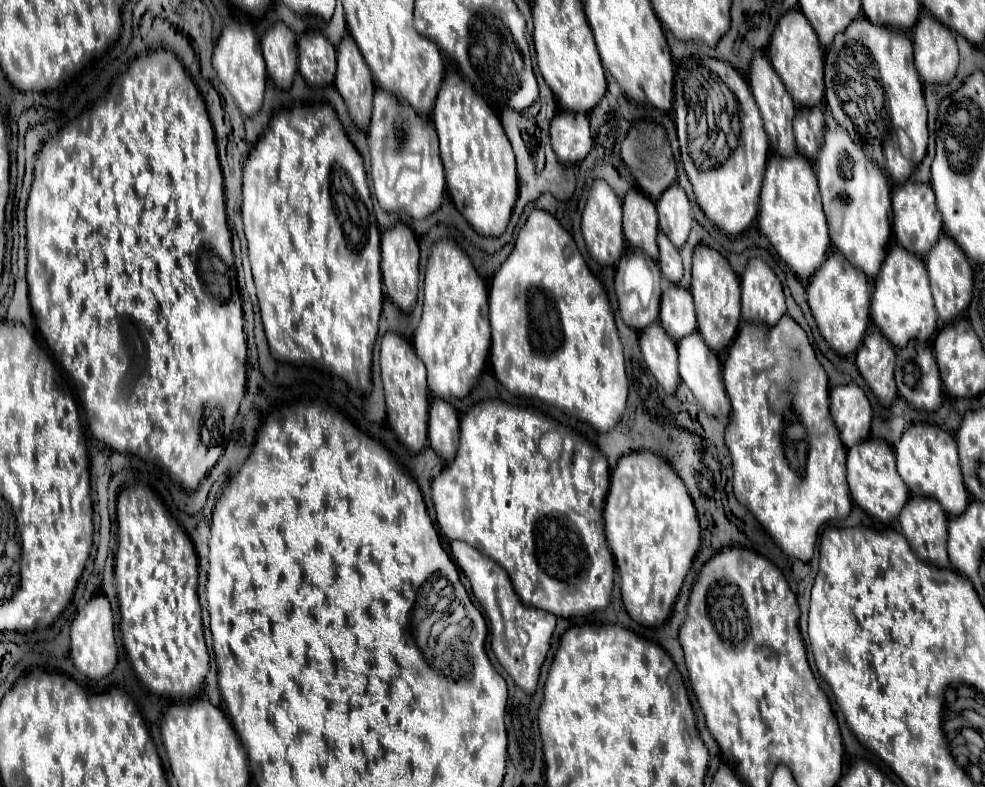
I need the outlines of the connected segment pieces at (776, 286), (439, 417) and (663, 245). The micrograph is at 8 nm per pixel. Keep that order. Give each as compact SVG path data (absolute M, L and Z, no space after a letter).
M751 258L741 278L741 314L747 322L775 326L787 312L783 284L763 258Z
M433 400L429 410L429 444L445 460L453 460L457 450L459 418L445 400Z
M659 232L657 236L657 244L659 244L659 268L661 268L661 274L671 280L671 282L679 282L681 276L683 276L683 264L681 264L681 256L679 256L679 250L671 244L671 240Z

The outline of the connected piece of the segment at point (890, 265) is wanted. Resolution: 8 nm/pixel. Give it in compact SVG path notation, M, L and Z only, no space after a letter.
M899 244L889 248L881 264L881 272L875 280L875 292L871 296L871 318L881 334L899 348L907 346L911 340L929 340L937 328L937 310L933 308L925 262L911 252L905 252Z

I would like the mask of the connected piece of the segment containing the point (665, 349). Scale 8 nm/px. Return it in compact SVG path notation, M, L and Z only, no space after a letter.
M655 322L639 334L639 346L651 374L665 388L665 392L673 394L681 380L677 372L675 340L669 340L669 336L665 336L665 328L661 328L661 324Z

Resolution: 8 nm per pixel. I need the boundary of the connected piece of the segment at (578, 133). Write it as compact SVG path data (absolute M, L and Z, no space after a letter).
M561 110L551 120L551 146L563 164L581 162L591 150L589 118L583 112Z

